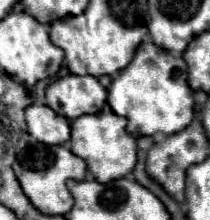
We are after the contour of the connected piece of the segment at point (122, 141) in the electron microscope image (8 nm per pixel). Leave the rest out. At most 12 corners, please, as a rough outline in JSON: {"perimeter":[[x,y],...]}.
{"perimeter":[[110,109],[72,121],[70,149],[96,181],[132,173],[136,139]]}

